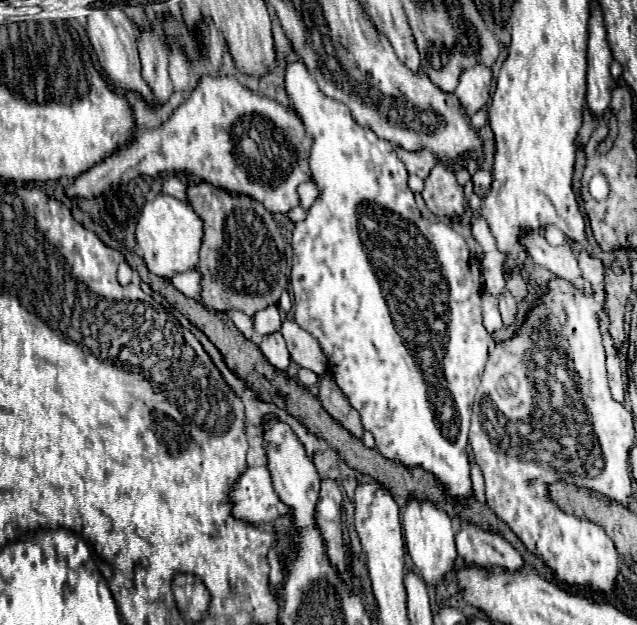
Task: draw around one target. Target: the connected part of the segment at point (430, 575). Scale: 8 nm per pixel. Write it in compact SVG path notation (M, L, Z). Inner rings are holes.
M410 500L406 506L406 512L402 514L402 530L404 530L406 550L414 566L420 570L422 580L434 588L438 584L446 584L446 576L454 570L456 558L458 558L456 544L454 544L454 530L448 514L438 510L432 502Z

